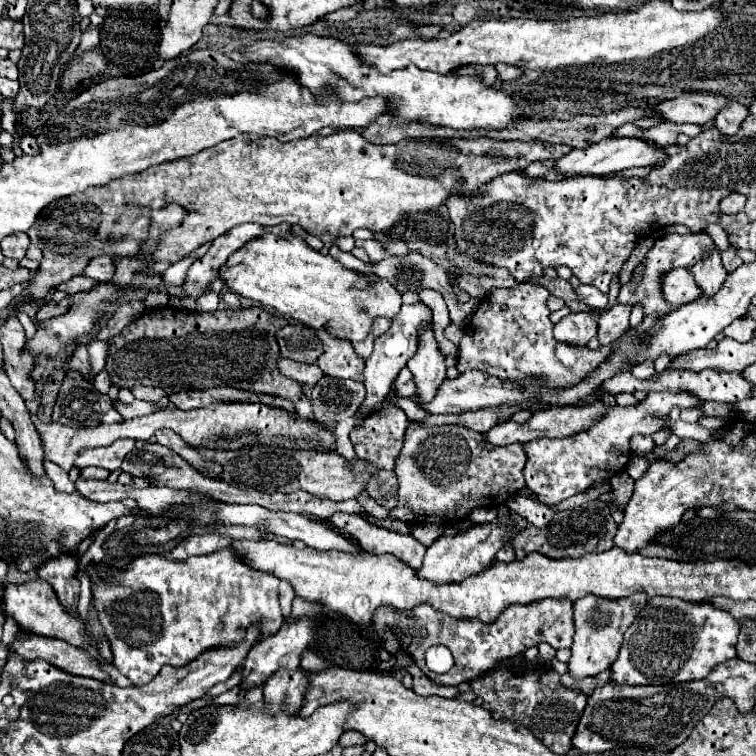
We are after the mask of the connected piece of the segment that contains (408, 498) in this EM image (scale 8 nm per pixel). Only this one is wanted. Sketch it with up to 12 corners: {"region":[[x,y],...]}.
{"region":[[410,422],[390,520],[456,522],[524,488],[522,444]]}

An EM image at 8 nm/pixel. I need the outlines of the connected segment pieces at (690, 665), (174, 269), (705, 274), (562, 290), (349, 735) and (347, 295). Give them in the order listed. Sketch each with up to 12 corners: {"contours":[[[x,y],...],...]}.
{"contours":[[[654,596],[624,632],[612,684],[702,680],[740,624]],[[208,244],[190,256],[168,266],[162,274],[163,286],[180,286],[194,260],[206,254]],[[718,250],[702,252],[690,268],[704,296],[714,296],[726,280]],[[528,278],[530,284],[540,284],[552,296],[562,298],[572,312],[590,310],[576,300],[574,288],[562,278]],[[355,730],[342,734],[343,747],[366,744],[365,738]],[[296,234],[228,256],[238,296],[332,336],[394,318],[386,280],[344,268]]]}

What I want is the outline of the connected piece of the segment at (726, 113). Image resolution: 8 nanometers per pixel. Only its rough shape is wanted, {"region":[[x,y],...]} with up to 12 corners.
{"region":[[728,104],[716,116],[722,134],[738,132],[748,116],[746,106]]}

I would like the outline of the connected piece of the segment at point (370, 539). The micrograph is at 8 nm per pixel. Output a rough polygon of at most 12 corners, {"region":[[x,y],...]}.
{"region":[[336,512],[328,524],[362,550],[420,568],[426,548],[412,534]]}

